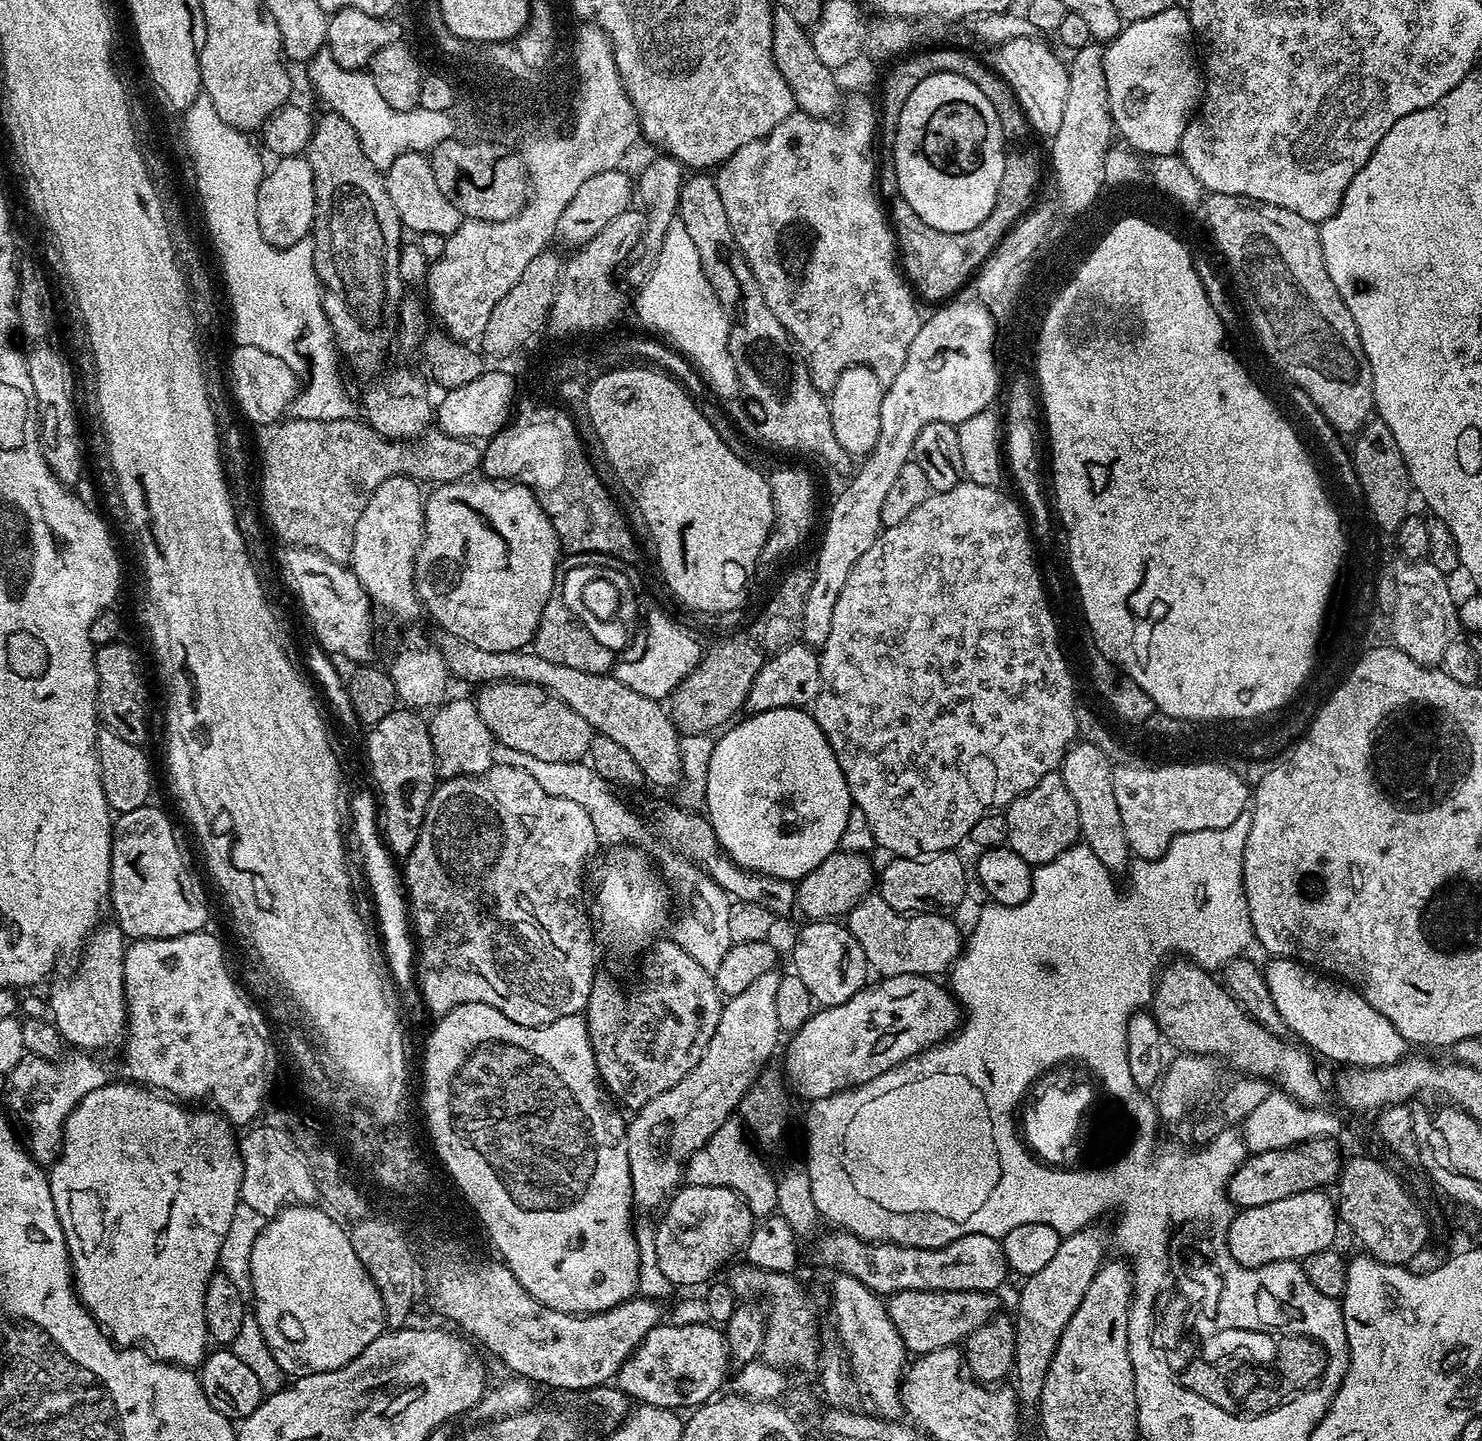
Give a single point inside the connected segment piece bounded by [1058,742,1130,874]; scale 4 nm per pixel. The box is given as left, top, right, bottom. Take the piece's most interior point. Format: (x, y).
(1087, 771)

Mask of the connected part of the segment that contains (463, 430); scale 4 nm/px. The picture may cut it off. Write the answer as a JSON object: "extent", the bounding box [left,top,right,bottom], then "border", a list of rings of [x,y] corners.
{"extent":[434,371,514,442],"border":[[[484,371],[480,377],[475,378],[474,382],[443,393],[444,397],[441,398],[440,404],[438,400],[434,408],[435,423],[441,432],[451,436],[475,438],[480,442],[487,441],[510,419],[510,413],[513,411],[512,384],[514,380],[511,376]]]}

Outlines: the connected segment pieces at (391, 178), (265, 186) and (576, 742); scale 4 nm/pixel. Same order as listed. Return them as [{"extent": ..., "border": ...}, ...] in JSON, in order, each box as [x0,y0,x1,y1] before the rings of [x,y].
[{"extent":[383,152,462,238],"border":[[[423,152],[398,154],[398,158],[394,158],[392,165],[383,173],[386,194],[390,194],[390,202],[394,202],[394,210],[398,210],[398,218],[407,231],[409,228],[413,234],[425,232],[447,238],[458,230],[462,215],[458,206],[454,206],[438,190],[429,161]]]},{"extent":[258,155,316,248],"border":[[[303,155],[286,156],[277,159],[275,163],[273,168],[267,169],[258,190],[258,230],[262,230],[262,238],[266,238],[270,246],[289,248],[311,233],[312,223],[316,217],[314,178],[310,162]]]},{"extent":[482,684,594,764],"border":[[[534,684],[530,688],[500,688],[496,696],[504,700],[500,712],[508,712],[508,716],[482,716],[482,722],[492,731],[497,745],[530,754],[530,758],[542,758],[542,762],[574,764],[588,756],[594,731],[559,697]]]}]

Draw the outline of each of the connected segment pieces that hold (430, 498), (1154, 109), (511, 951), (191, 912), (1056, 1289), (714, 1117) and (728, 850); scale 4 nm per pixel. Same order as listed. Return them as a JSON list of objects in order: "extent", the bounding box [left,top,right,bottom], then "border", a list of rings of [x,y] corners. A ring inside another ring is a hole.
[{"extent":[414,478,562,651],"border":[[[465,478],[462,480],[451,480],[449,484],[436,484],[433,487],[432,493],[427,493],[425,502],[424,502],[424,537],[422,538],[422,542],[418,546],[418,550],[416,551],[416,561],[414,562],[414,582],[416,583],[416,593],[418,594],[418,598],[420,599],[423,611],[425,613],[428,612],[433,616],[434,619],[437,620],[438,623],[441,624],[442,627],[445,628],[448,636],[456,636],[458,639],[465,640],[471,646],[478,646],[479,649],[490,650],[490,651],[518,651],[524,650],[529,647],[532,643],[532,637],[536,635],[536,630],[538,628],[538,622],[542,618],[542,610],[546,606],[546,602],[548,600],[553,599],[554,589],[558,584],[558,572],[556,576],[556,559],[559,556],[562,556],[562,549],[560,546],[560,540],[556,536],[556,531],[554,530],[554,526],[550,522],[550,518],[547,514],[542,510],[542,506],[536,501],[536,495],[532,493],[532,489],[527,488],[526,485],[519,482],[504,482],[497,483],[497,481],[489,480],[487,478],[479,478],[480,480],[476,480],[477,478]]]},{"extent":[1104,6,1202,158],"border":[[[1175,6],[1168,10],[1164,10],[1160,14],[1155,14],[1154,17],[1144,18],[1141,21],[1134,21],[1132,23],[1125,23],[1121,27],[1120,33],[1110,41],[1104,49],[1104,69],[1106,70],[1106,90],[1108,91],[1108,101],[1110,102],[1110,110],[1112,111],[1112,123],[1115,131],[1124,135],[1123,142],[1129,149],[1137,152],[1146,152],[1147,157],[1153,158],[1155,156],[1170,155],[1179,149],[1182,142],[1182,134],[1186,130],[1188,121],[1192,119],[1194,113],[1197,111],[1198,105],[1202,99],[1202,68],[1198,63],[1198,56],[1192,53],[1192,44],[1194,48],[1194,33],[1192,30],[1192,23],[1188,17],[1187,11],[1183,7]]]},{"extent":[402,762,598,1028],"border":[[[496,762],[480,776],[453,776],[445,779],[443,782],[437,783],[436,789],[432,791],[432,797],[428,803],[428,809],[424,815],[424,821],[420,827],[420,833],[416,839],[414,850],[406,857],[405,864],[408,865],[403,865],[402,868],[402,880],[406,885],[406,899],[410,905],[410,923],[414,929],[415,939],[418,941],[418,979],[420,982],[420,993],[424,996],[427,1011],[429,1013],[436,1012],[435,1014],[443,1014],[457,1008],[459,1004],[485,1004],[494,1010],[498,1010],[502,1014],[506,1014],[506,1018],[510,1018],[510,1022],[518,1022],[518,1026],[530,1026],[531,1028],[546,1026],[558,1018],[566,1018],[567,1016],[575,1016],[583,1013],[588,1007],[590,990],[592,989],[592,983],[598,971],[598,965],[596,965],[596,944],[592,941],[594,924],[590,919],[589,909],[588,912],[584,909],[584,863],[587,862],[588,855],[590,855],[595,848],[598,848],[598,841],[596,831],[594,830],[594,822],[590,822],[590,814],[586,814],[586,810],[582,810],[582,806],[577,806],[574,802],[570,802],[570,798],[554,798],[554,794],[546,794],[546,790],[542,790],[542,786],[538,786],[538,782],[534,782],[534,778],[530,778],[530,774],[526,774],[526,770],[518,770],[509,764]]]},{"extent":[110,806,208,941],"border":[[[145,806],[138,810],[121,812],[115,817],[112,826],[112,853],[110,854],[110,878],[112,879],[112,891],[110,893],[110,912],[114,915],[114,922],[124,931],[125,937],[129,941],[133,940],[157,940],[158,938],[178,938],[182,934],[194,934],[205,927],[208,920],[208,896],[204,892],[199,892],[192,885],[192,880],[188,877],[188,868],[184,865],[184,856],[180,853],[180,844],[176,841],[176,832],[172,829],[172,820],[160,808]]]},{"extent":[1014,1226,1105,1405],"border":[[[1089,1226],[1063,1237],[1058,1250],[1054,1250],[1054,1258],[1050,1258],[1046,1266],[1035,1269],[1020,1292],[1020,1317],[1015,1317],[1014,1320],[1014,1387],[1021,1405],[1035,1405],[1039,1401],[1042,1382],[1046,1382],[1046,1370],[1050,1370],[1052,1355],[1062,1338],[1062,1330],[1066,1330],[1066,1322],[1074,1318],[1074,1310],[1078,1310],[1082,1294],[1086,1294],[1090,1282],[1094,1282],[1094,1274],[1098,1274],[1100,1265],[1105,1263],[1104,1240],[1095,1232],[1096,1230],[1095,1227]]]},{"extent":[627,970,782,1209],"border":[[[773,970],[757,977],[740,994],[729,997],[716,1031],[706,1050],[702,1050],[702,1058],[698,1058],[698,1066],[678,1086],[670,1086],[666,1094],[646,1102],[633,1115],[636,1117],[627,1121],[632,1203],[637,1209],[659,1209],[677,1191],[684,1160],[695,1157],[739,1109],[740,1100],[782,1037],[776,1011],[781,980],[781,973]]]},{"extent":[703,708,854,882],"border":[[[775,708],[765,712],[753,712],[745,715],[745,717],[745,720],[737,719],[731,727],[721,731],[713,746],[703,805],[706,809],[706,817],[709,823],[712,824],[714,834],[717,835],[717,840],[724,848],[724,852],[740,868],[746,868],[752,872],[760,872],[762,875],[770,875],[776,879],[799,882],[803,876],[810,874],[810,870],[814,870],[814,866],[826,862],[826,858],[830,858],[830,854],[838,851],[842,830],[846,826],[846,818],[850,818],[854,807],[852,795],[846,786],[846,778],[842,774],[842,766],[838,766],[838,758],[834,758],[834,750],[830,750],[830,746],[826,742],[826,734],[822,734],[822,730],[812,716],[811,711],[804,708]]]}]

